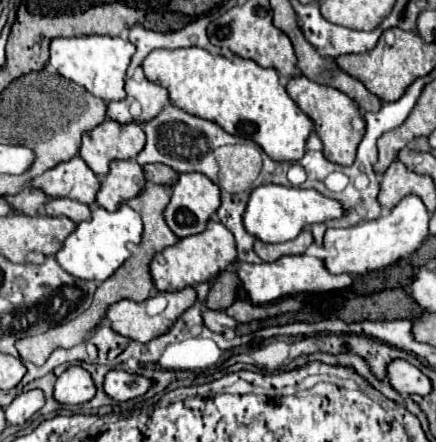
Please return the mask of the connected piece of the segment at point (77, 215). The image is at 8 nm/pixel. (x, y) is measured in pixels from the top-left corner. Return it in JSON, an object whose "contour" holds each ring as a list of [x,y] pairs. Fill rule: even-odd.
{"contour":[[[51,199],[43,209],[41,213],[45,215],[53,215],[53,217],[59,217],[59,215],[65,215],[69,217],[71,221],[75,223],[81,223],[85,219],[89,219],[91,215],[91,209],[79,201],[73,201],[73,199]]]}

